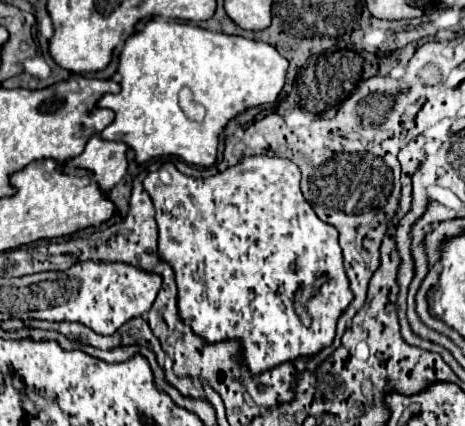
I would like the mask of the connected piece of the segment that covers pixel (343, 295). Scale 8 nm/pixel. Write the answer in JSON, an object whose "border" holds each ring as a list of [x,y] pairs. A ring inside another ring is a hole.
{"border":[[[263,154],[243,156],[235,166],[209,178],[185,176],[169,162],[143,180],[157,210],[159,254],[175,270],[179,316],[209,344],[229,338],[241,340],[243,362],[251,372],[263,372],[283,360],[317,354],[321,348],[329,346],[337,318],[353,300],[347,274],[343,272],[337,230],[315,216],[311,204],[299,190],[299,180],[301,172],[291,160]],[[319,278],[325,278],[325,282],[307,304],[311,324],[305,326],[295,312],[293,298],[301,286],[313,286]]]}

